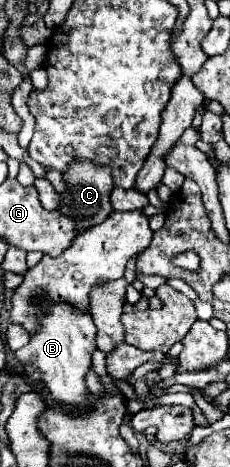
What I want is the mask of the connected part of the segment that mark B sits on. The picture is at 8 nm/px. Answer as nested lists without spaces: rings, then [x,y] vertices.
[[[56,302],[38,318],[38,324],[40,328],[34,332],[30,342],[16,352],[16,360],[22,364],[24,374],[28,374],[30,380],[44,382],[54,400],[84,408],[88,400],[84,374],[90,370],[90,356],[96,350],[96,326],[92,316],[68,302]]]

